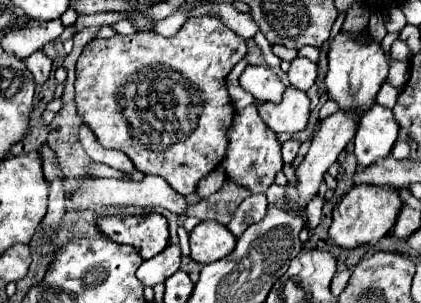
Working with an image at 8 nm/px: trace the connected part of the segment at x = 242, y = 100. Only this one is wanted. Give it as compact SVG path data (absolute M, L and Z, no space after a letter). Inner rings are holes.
M241 58L235 64L235 68L231 70L231 74L229 74L229 96L231 96L231 100L233 100L237 110L243 110L245 106L253 104L253 96L239 86L239 76L245 70L245 66L247 66L247 58Z

